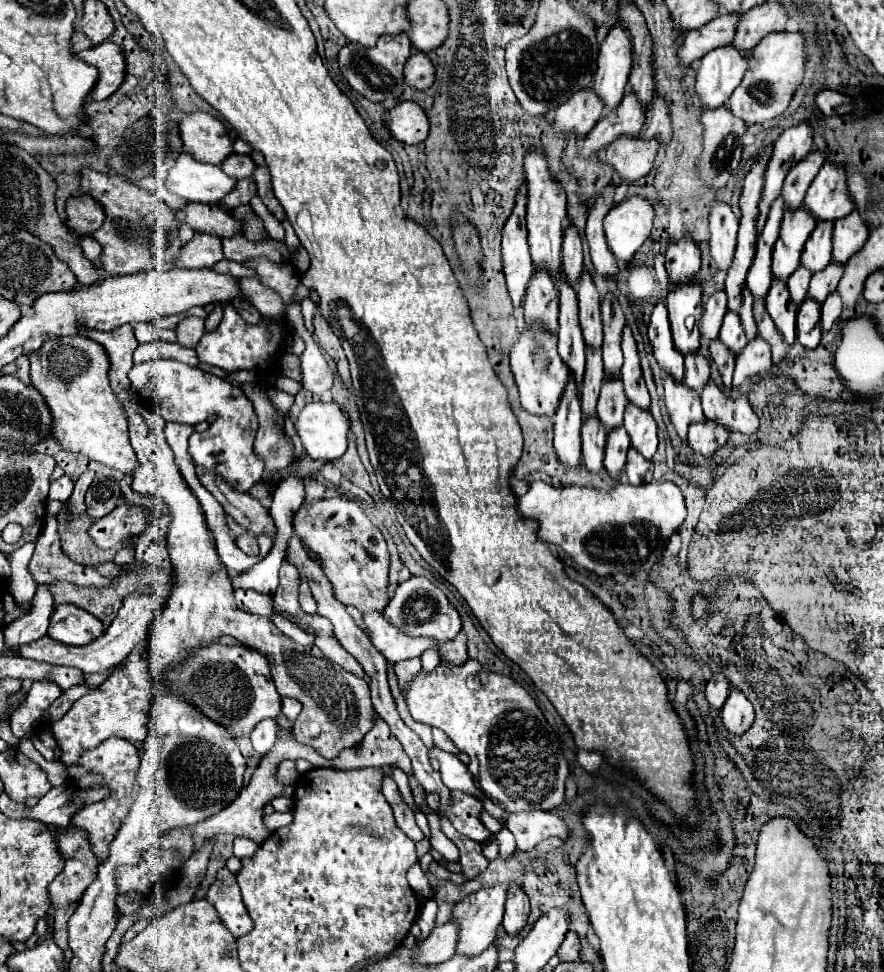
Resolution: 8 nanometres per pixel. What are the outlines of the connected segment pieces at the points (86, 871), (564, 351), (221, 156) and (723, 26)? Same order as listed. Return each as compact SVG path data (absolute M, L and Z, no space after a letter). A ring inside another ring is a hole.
M49 825L49 829L53 831L59 851L65 859L63 871L49 885L51 903L59 909L81 899L85 889L97 877L99 859L91 853L87 837L79 833L79 829L67 827L67 831L57 831L53 825Z
M559 271L559 355L565 365L575 373L577 383L583 379L585 371L585 345L579 325L579 307L577 307L577 291L567 285Z
M191 113L181 123L183 151L191 153L197 161L219 165L235 153L233 139L229 137L223 121L209 113Z
M715 17L703 29L691 31L685 35L677 57L685 65L693 65L697 59L707 55L709 51L717 49L719 45L731 43L731 37L735 37L735 25L739 23L739 17Z

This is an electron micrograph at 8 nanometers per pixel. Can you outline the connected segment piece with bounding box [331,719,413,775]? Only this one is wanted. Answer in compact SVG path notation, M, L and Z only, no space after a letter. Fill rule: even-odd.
M383 719L375 721L375 727L363 737L359 749L343 749L333 761L337 769L357 769L357 767L381 767L395 763L407 775L413 773L411 761L395 737L391 737L389 725Z

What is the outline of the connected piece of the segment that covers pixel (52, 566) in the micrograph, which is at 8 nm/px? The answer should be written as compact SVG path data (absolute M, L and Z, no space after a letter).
M53 515L45 519L45 529L41 531L33 559L29 563L29 573L39 585L54 581L71 581L75 585L103 588L110 584L110 580L102 577L95 568L75 563L61 553L57 521Z

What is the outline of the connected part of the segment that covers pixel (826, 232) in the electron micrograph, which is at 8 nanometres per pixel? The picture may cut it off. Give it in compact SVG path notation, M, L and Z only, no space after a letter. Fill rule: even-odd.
M817 221L815 231L807 239L801 263L813 273L825 269L831 263L831 229L833 221Z

